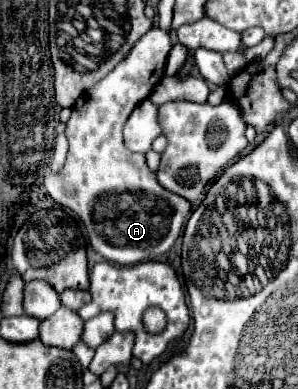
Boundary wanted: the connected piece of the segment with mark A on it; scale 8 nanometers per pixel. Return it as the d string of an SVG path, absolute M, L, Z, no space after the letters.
M151 29L131 49L129 57L125 57L125 61L121 61L121 65L117 65L117 69L113 69L109 77L105 77L105 81L99 81L93 89L89 89L89 93L83 93L77 99L71 111L71 119L67 121L67 129L65 129L65 137L69 141L67 161L59 173L45 177L47 193L59 205L73 209L85 223L89 231L91 247L107 261L115 261L119 265L135 265L135 263L149 261L149 259L155 259L157 255L167 253L177 241L183 221L187 213L191 211L191 203L185 197L171 193L159 185L155 173L145 163L145 155L133 153L123 145L123 125L129 119L131 111L141 101L145 101L155 89L155 85L161 81L171 47L173 43L171 43L169 33L161 29Z

